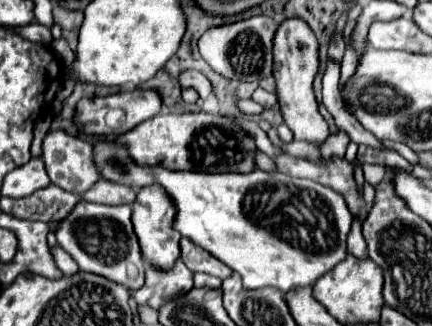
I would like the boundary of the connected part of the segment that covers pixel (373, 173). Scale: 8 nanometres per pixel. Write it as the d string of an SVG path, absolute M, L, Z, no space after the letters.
M364 165L364 179L366 183L370 183L372 187L376 187L382 179L384 179L384 169L380 165Z

